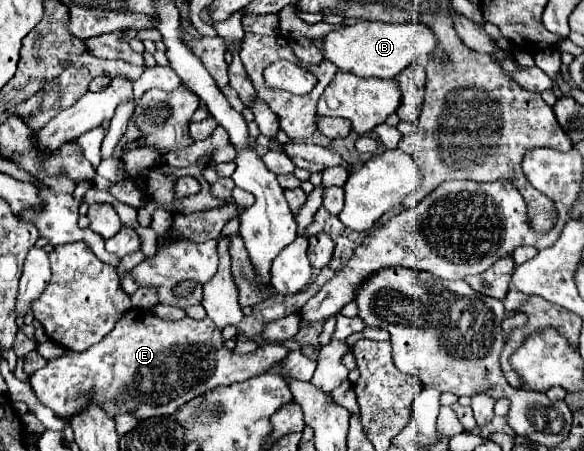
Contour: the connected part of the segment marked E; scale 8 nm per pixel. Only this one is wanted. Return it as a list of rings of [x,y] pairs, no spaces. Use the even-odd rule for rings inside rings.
[[[133,308],[125,312],[125,316],[115,324],[115,328],[99,342],[87,348],[85,352],[67,350],[65,356],[49,360],[41,370],[31,376],[31,388],[41,400],[41,404],[49,406],[59,416],[69,416],[69,412],[77,412],[81,404],[89,404],[89,400],[101,400],[109,416],[117,414],[135,414],[137,418],[153,418],[153,416],[169,416],[175,414],[189,400],[211,392],[221,386],[231,386],[243,380],[249,380],[273,366],[277,360],[283,360],[289,350],[283,344],[267,344],[259,346],[249,354],[235,354],[223,348],[221,330],[209,320],[177,320],[165,322],[157,318],[151,310]]]

